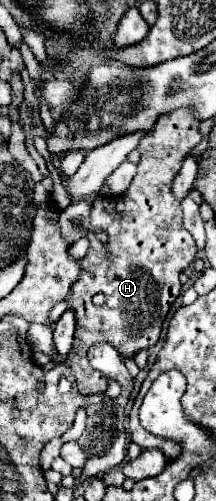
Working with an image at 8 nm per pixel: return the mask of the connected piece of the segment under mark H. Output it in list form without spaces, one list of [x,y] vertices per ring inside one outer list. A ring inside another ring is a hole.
[[[177,109],[171,115],[161,117],[155,129],[137,145],[141,161],[129,189],[117,197],[97,195],[91,203],[91,225],[87,233],[89,249],[81,259],[83,271],[67,295],[67,305],[75,311],[77,329],[65,365],[75,375],[79,395],[105,393],[109,387],[109,379],[89,365],[89,347],[95,343],[109,343],[123,361],[153,347],[173,301],[181,293],[179,275],[195,261],[197,247],[181,223],[181,203],[175,201],[171,183],[187,151],[199,141],[199,121],[191,111]],[[99,229],[109,233],[107,243],[101,243],[95,237]],[[95,293],[107,297],[103,307],[93,305],[91,297]]]

